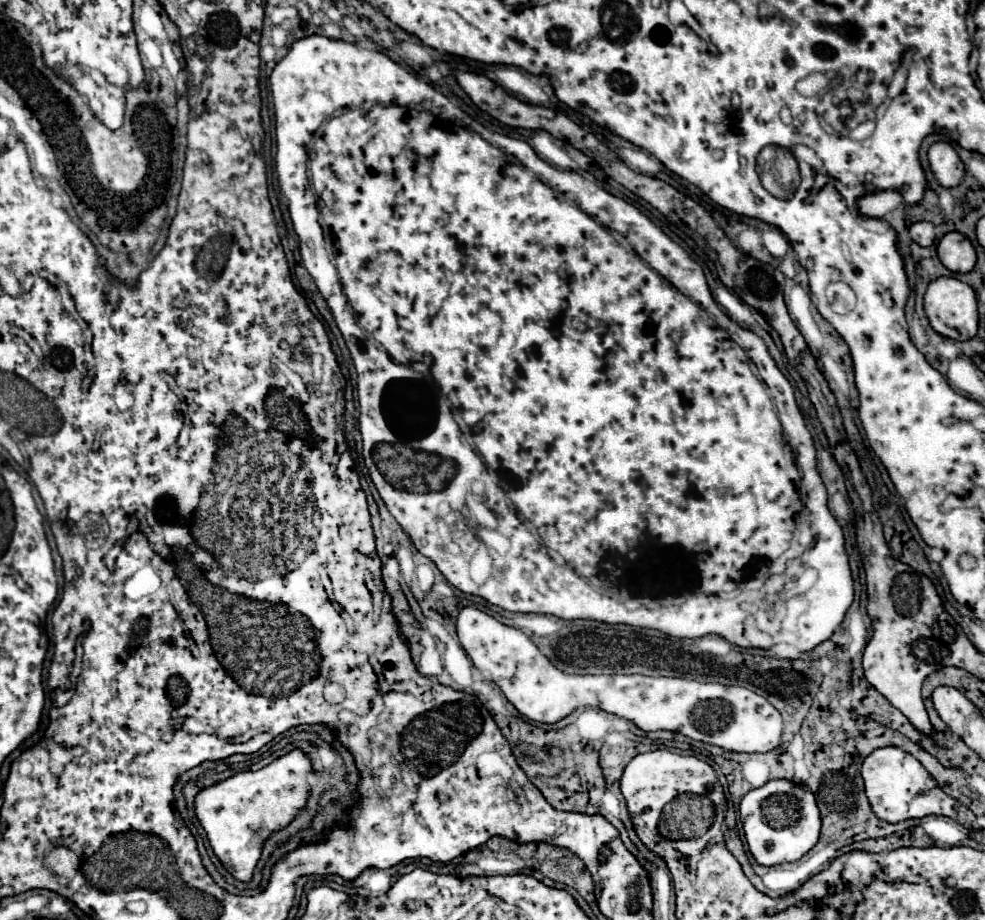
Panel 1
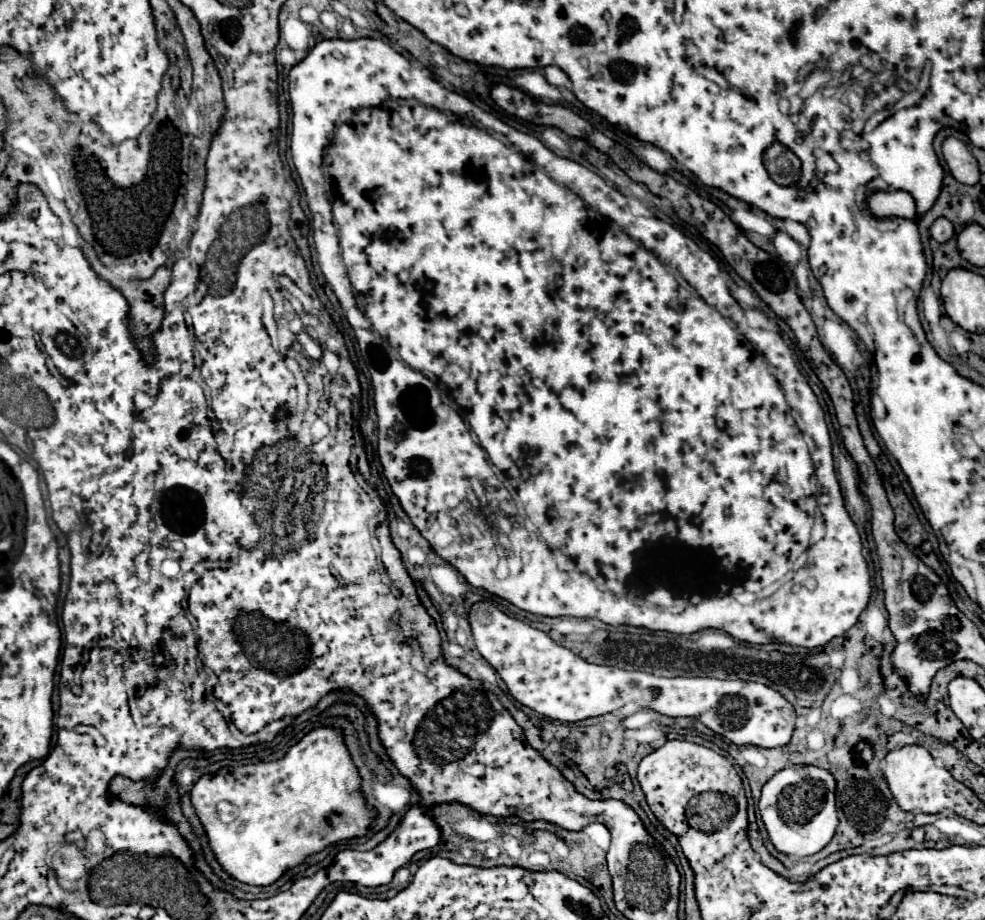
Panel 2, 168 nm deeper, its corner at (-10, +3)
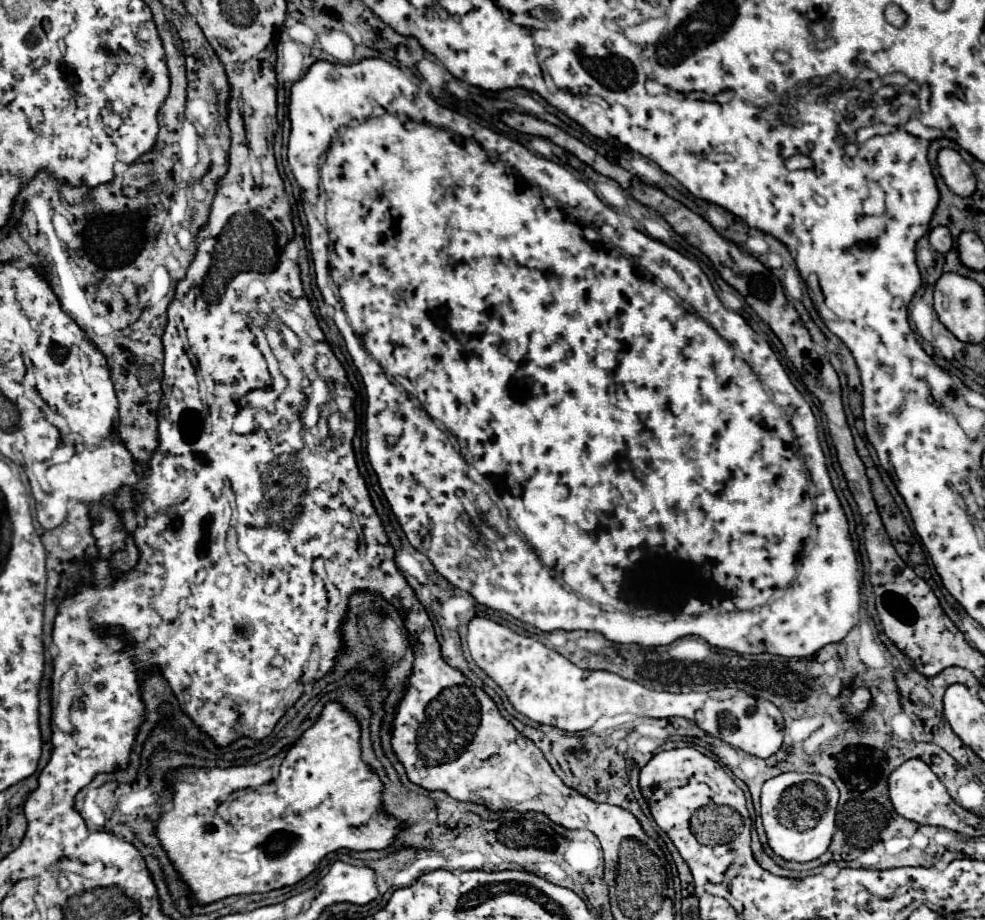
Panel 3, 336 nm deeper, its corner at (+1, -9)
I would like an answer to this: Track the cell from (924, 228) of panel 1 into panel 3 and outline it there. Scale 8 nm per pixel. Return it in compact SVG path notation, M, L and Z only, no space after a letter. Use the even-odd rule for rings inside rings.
M947 226L933 228L929 234L929 242L931 242L931 248L937 252L949 252L953 248L953 236Z

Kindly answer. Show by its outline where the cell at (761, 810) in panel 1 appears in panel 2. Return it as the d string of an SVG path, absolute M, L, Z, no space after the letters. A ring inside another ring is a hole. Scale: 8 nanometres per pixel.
M816 766L784 768L764 784L758 808L768 838L778 852L804 858L820 852L832 840L834 830L838 826L834 790L836 782L832 774Z

